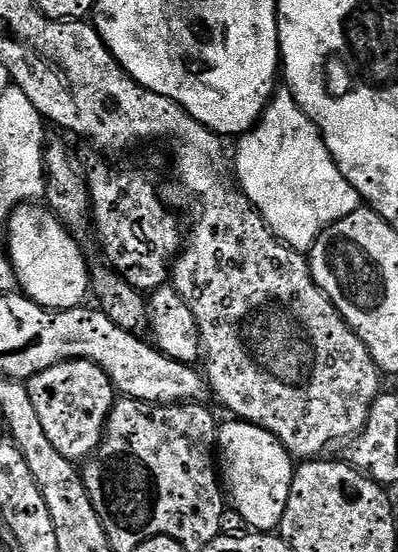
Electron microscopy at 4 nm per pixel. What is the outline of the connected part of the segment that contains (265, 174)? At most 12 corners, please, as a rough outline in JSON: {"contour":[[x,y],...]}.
{"contour":[[287,89],[236,143],[239,189],[308,253],[362,206]]}

